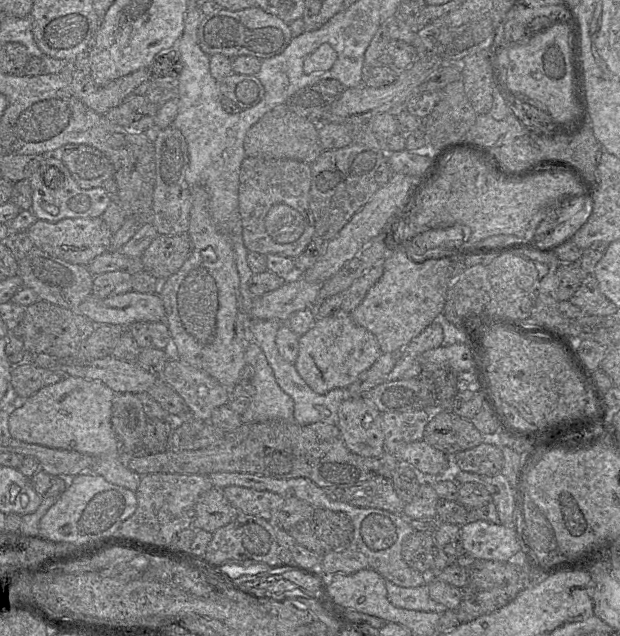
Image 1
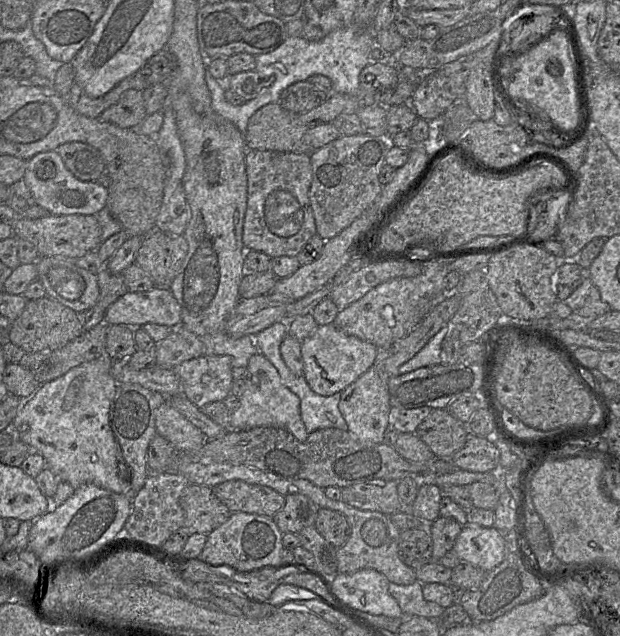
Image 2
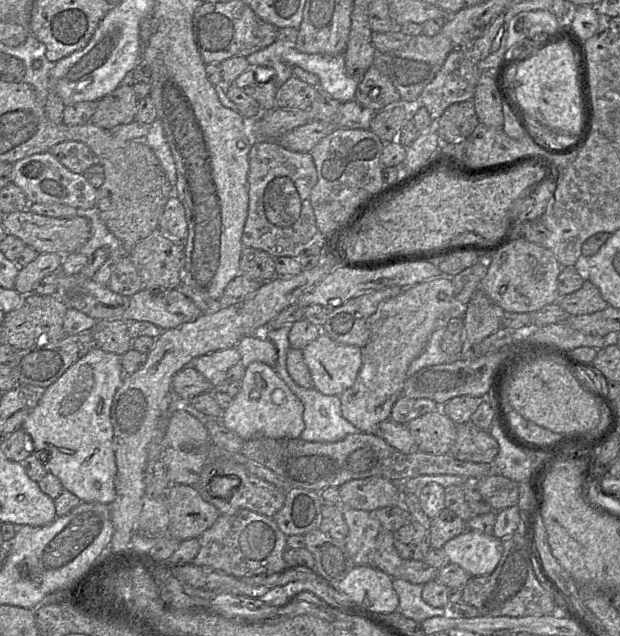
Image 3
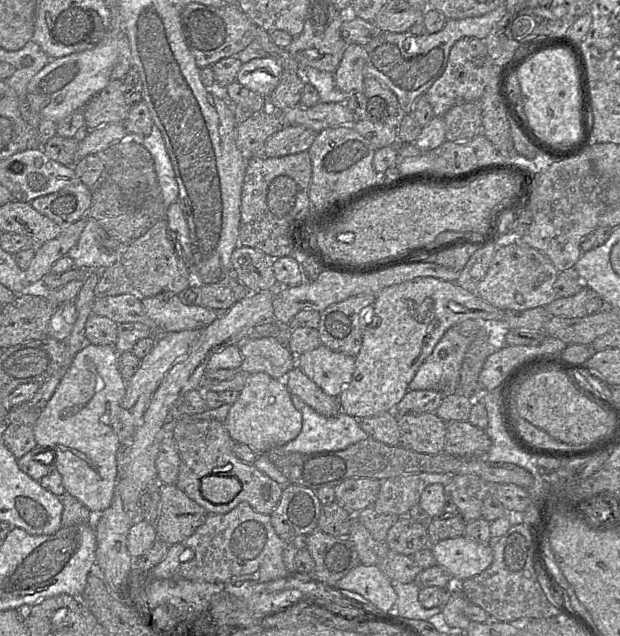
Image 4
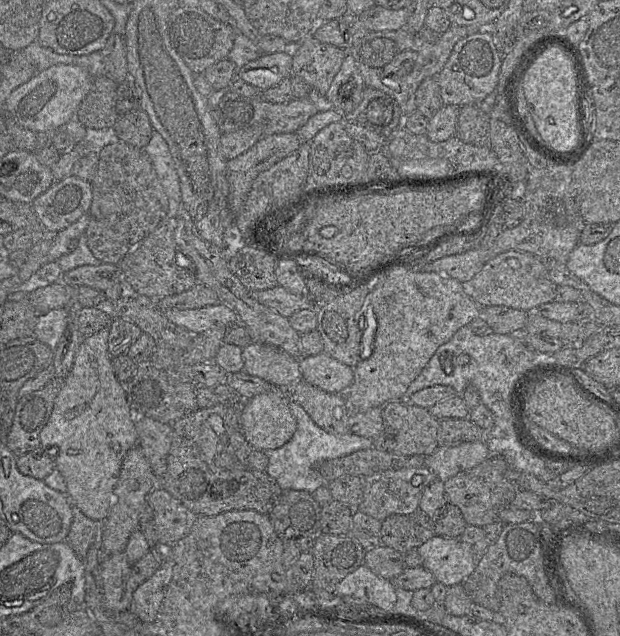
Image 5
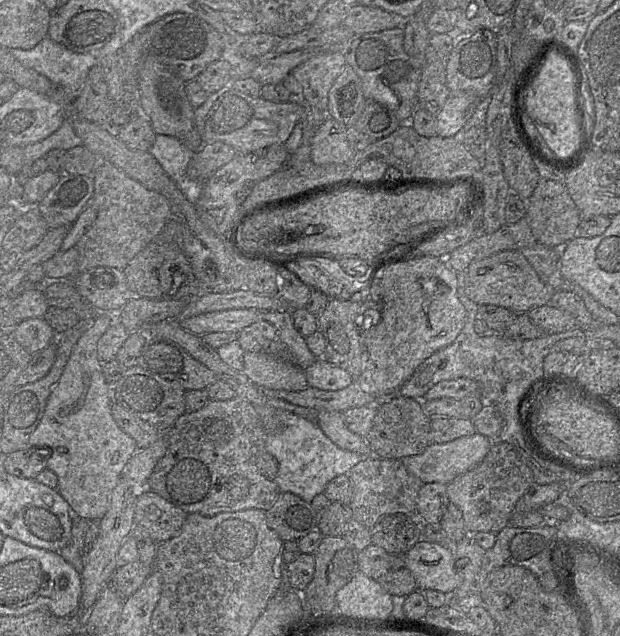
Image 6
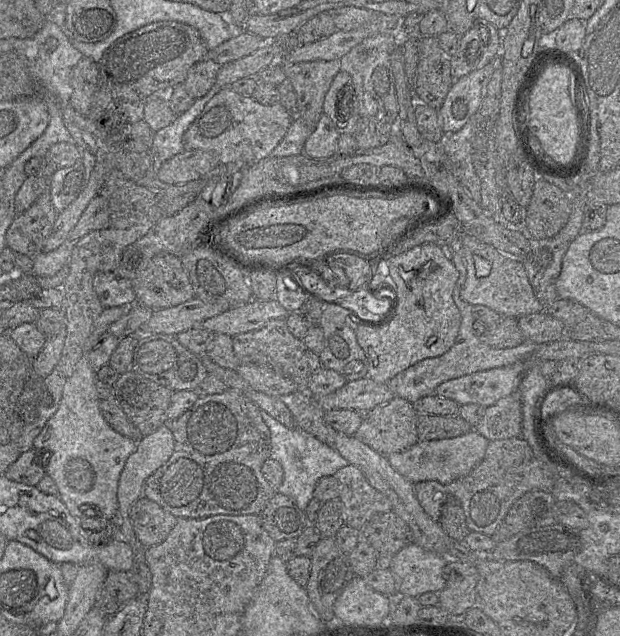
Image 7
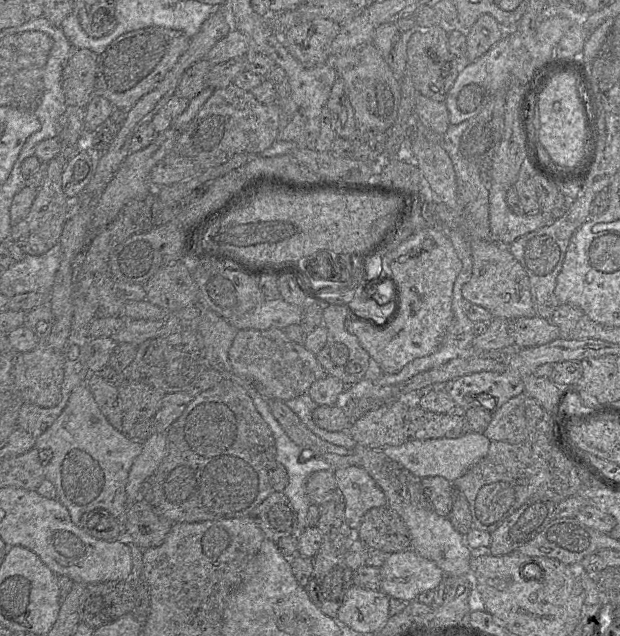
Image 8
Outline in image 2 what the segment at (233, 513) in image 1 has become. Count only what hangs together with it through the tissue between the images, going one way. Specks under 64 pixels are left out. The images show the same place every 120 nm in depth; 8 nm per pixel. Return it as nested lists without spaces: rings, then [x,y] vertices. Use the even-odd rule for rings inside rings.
[[[190,484],[180,497],[180,506],[184,512],[184,525],[188,533],[209,534],[225,523],[230,510],[214,495],[208,486]]]

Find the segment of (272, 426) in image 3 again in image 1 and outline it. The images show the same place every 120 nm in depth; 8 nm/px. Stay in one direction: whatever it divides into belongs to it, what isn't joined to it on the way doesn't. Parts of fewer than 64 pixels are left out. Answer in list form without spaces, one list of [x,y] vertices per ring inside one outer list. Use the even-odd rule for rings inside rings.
[[[249,337],[249,342],[246,346],[245,361],[254,368],[255,373],[250,380],[252,381],[256,392],[251,397],[249,407],[241,414],[242,424],[263,422],[272,419],[295,421],[293,399],[278,385],[264,351],[251,337]]]

